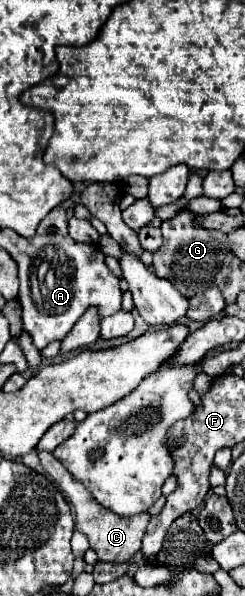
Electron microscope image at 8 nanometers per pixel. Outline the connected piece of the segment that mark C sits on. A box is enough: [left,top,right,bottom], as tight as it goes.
[39,451,151,563]

